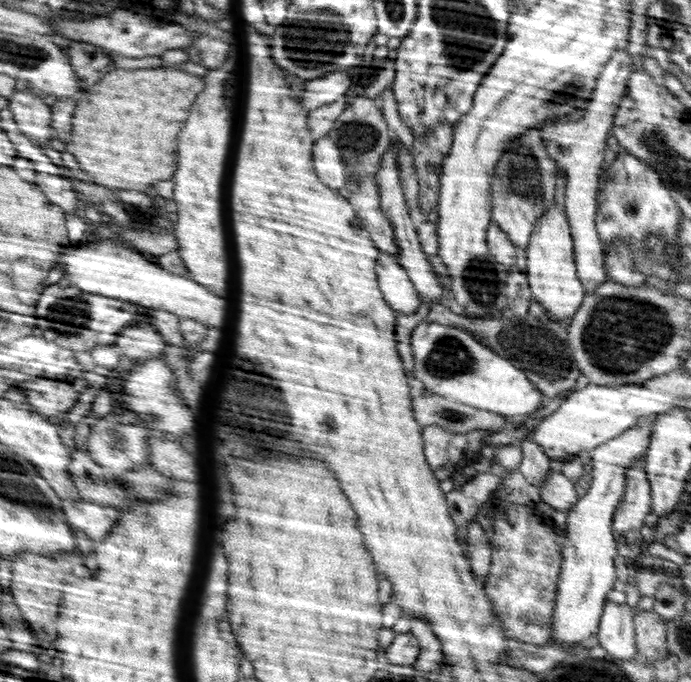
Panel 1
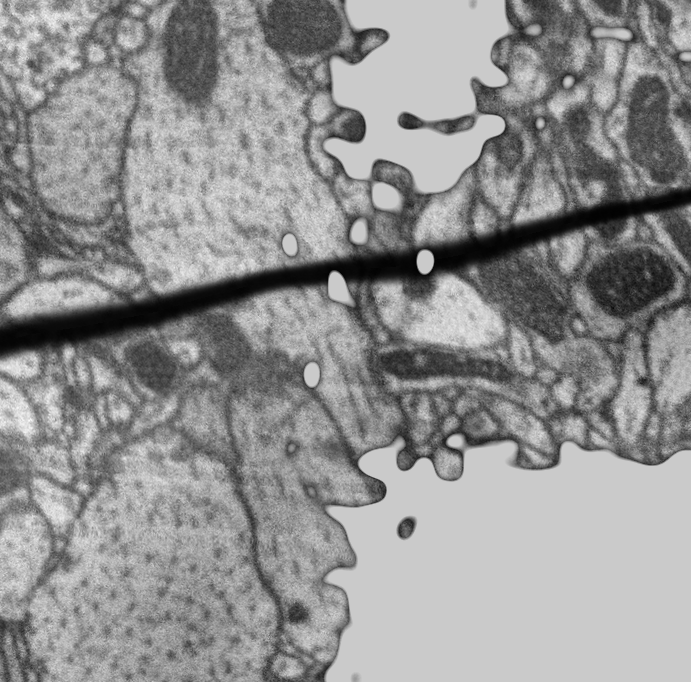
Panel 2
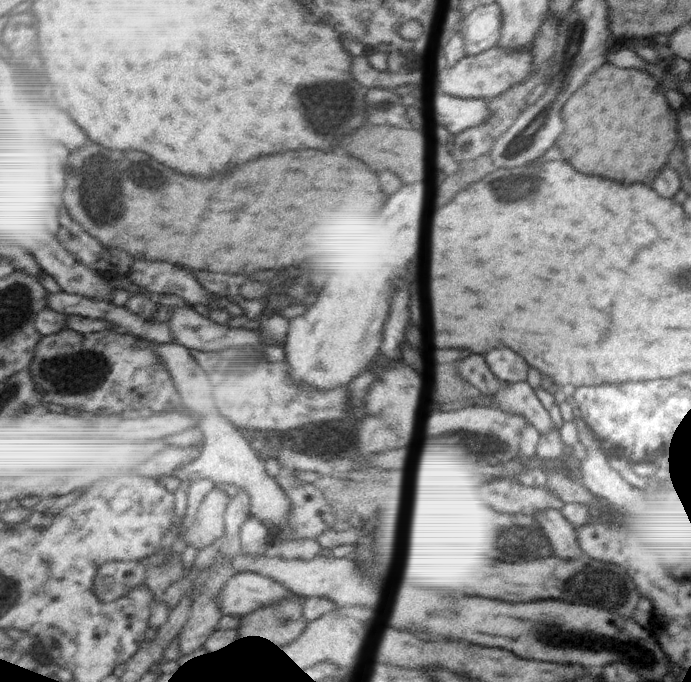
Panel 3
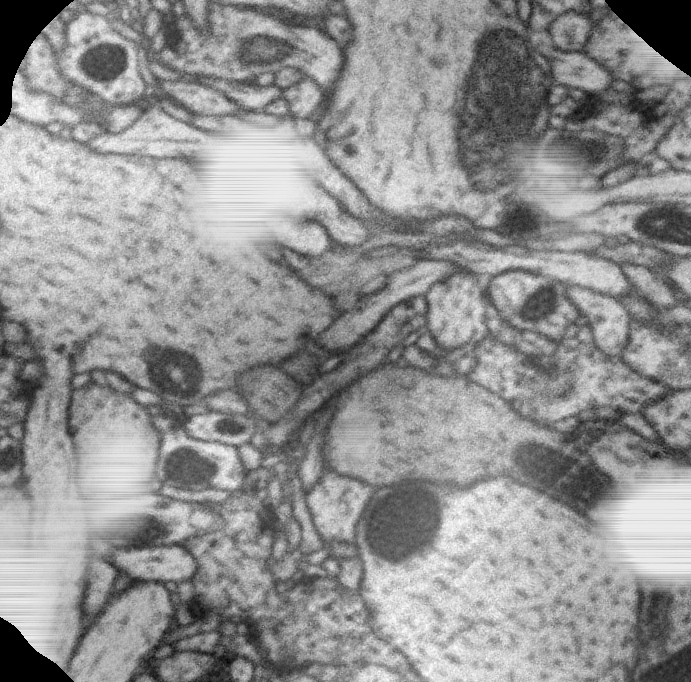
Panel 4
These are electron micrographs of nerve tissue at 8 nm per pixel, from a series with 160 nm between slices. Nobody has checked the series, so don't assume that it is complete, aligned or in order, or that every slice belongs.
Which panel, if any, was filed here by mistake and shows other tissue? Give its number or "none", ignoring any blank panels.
none

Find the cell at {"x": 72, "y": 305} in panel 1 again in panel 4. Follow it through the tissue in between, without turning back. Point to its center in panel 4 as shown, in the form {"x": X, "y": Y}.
{"x": 171, "y": 564}

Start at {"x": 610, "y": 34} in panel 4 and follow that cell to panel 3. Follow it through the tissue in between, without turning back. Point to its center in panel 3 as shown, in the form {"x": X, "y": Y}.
{"x": 277, "y": 624}

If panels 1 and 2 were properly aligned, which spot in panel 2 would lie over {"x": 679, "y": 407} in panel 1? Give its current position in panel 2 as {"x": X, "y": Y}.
{"x": 678, "y": 353}

